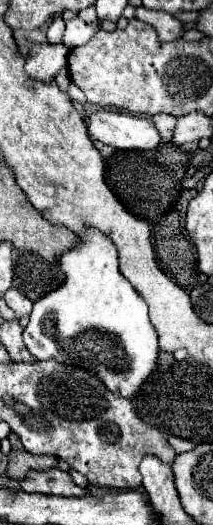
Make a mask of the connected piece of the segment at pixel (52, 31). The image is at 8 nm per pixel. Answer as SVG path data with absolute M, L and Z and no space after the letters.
M56 16L52 20L52 24L46 30L46 36L48 36L50 42L62 42L62 36L64 36L64 20L60 16Z

